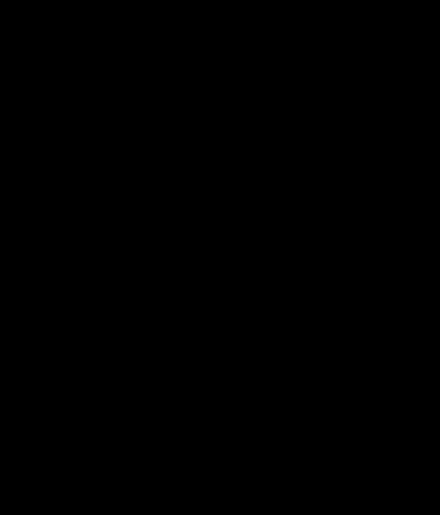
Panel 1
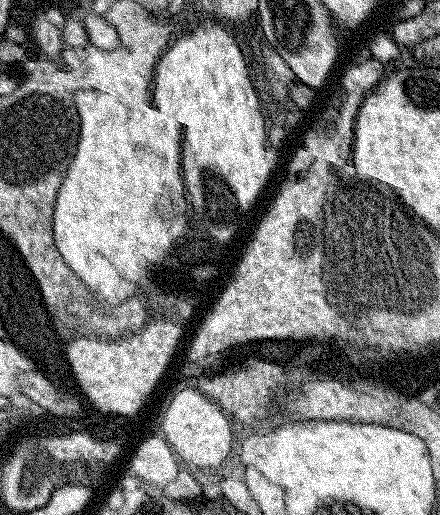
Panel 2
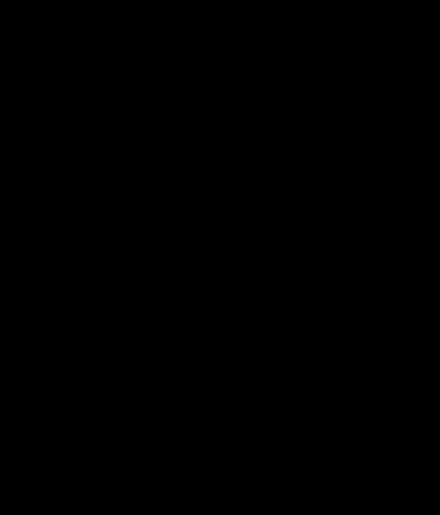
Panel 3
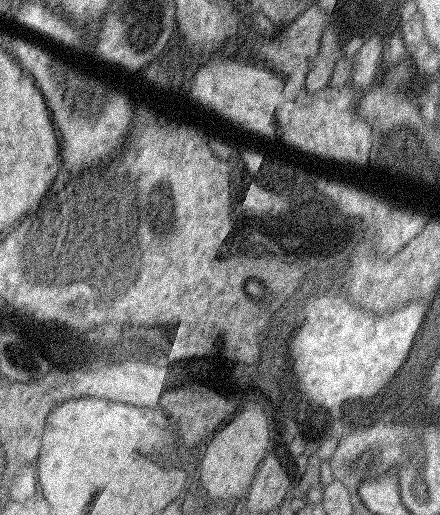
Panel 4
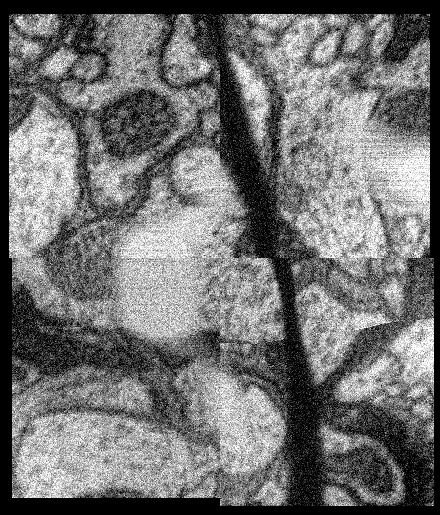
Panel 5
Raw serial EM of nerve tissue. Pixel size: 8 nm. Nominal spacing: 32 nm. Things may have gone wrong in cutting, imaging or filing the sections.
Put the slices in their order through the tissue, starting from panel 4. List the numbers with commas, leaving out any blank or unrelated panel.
4, 2, 5

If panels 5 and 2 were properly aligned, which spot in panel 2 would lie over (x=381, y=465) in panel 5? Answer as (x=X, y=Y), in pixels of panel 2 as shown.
(x=28, y=468)

